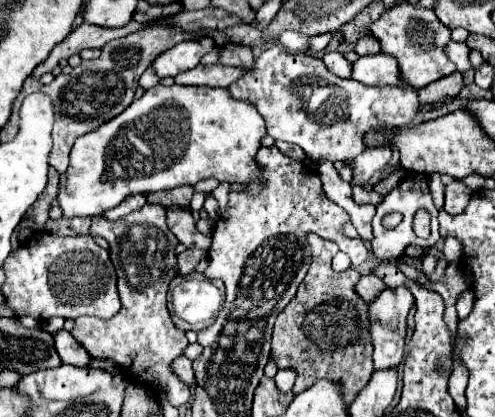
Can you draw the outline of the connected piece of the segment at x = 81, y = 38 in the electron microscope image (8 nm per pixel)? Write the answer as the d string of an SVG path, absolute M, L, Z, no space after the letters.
M130 21L126 27L122 29L104 29L104 27L92 27L88 23L82 23L80 27L76 27L62 43L58 43L52 53L48 55L48 59L44 63L40 63L40 67L36 67L36 71L32 71L32 77L38 79L42 73L48 73L52 71L60 59L68 59L70 55L76 55L80 53L82 49L100 49L104 47L108 41L112 39L118 39L118 37L124 37L132 31L138 31L146 25L140 25L136 21Z

